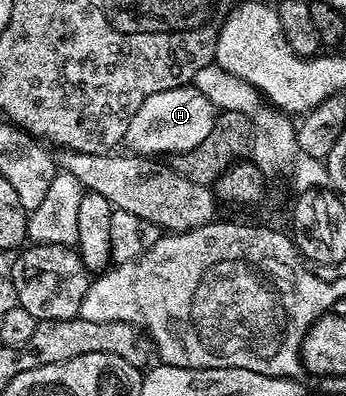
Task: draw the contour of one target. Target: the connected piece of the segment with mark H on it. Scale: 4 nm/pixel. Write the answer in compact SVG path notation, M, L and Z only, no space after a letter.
M195 86L163 89L163 93L151 93L151 97L139 105L139 113L135 113L127 125L123 143L130 152L146 157L184 155L207 141L207 133L211 133L218 114L218 108L207 101L207 97L203 97L203 93L199 93Z

